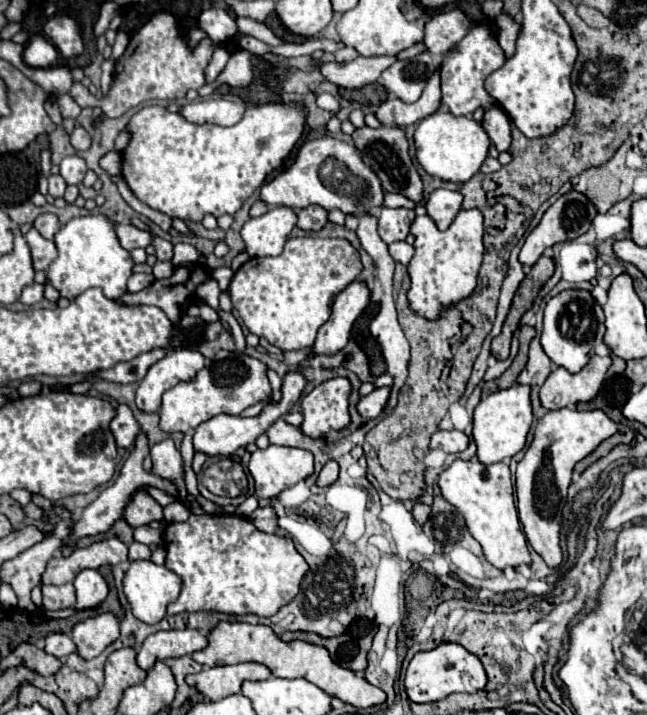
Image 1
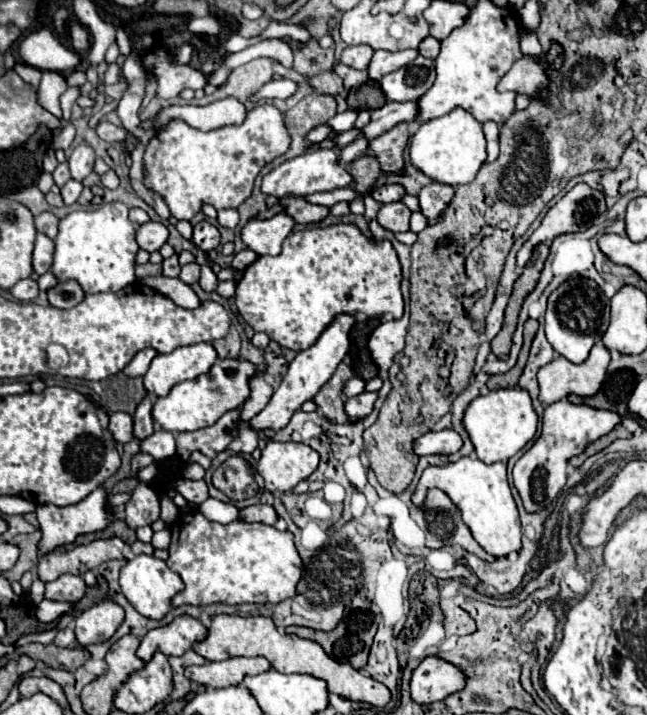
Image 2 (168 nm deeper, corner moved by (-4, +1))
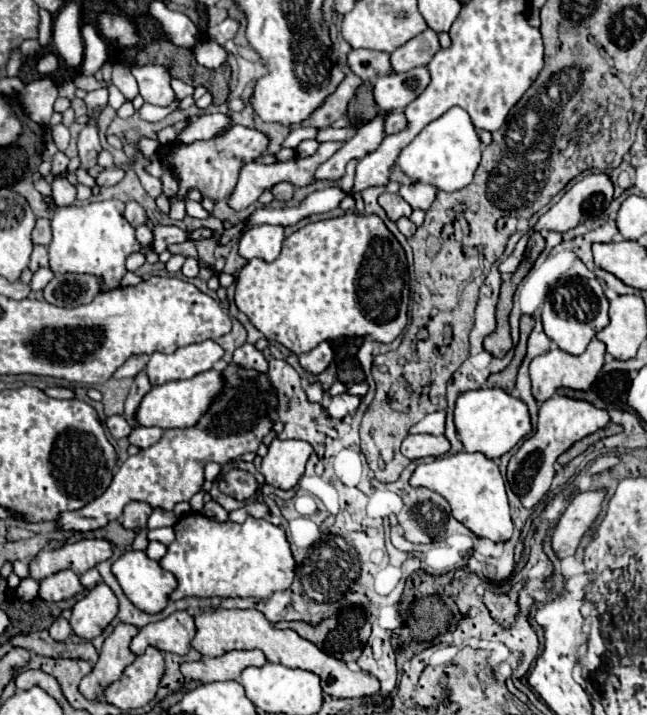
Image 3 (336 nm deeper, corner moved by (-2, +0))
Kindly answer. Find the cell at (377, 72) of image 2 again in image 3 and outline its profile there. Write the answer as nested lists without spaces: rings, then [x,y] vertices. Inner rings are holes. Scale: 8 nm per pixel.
[[[427,28],[423,30],[423,34],[417,34],[415,38],[411,38],[411,42],[405,42],[391,54],[393,70],[407,72],[417,66],[427,66],[439,48],[441,46],[437,34],[431,28]]]

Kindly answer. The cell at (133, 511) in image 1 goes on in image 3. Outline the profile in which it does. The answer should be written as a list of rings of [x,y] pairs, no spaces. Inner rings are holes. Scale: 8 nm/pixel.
[[[129,502],[123,510],[121,524],[125,528],[131,528],[131,530],[141,530],[141,528],[145,528],[151,512],[153,512],[153,508],[147,506],[145,502]]]

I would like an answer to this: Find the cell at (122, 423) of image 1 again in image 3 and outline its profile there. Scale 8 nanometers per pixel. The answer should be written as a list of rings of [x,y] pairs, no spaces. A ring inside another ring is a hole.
[[[109,416],[109,418],[107,418],[107,428],[109,428],[109,432],[111,432],[111,436],[113,436],[115,440],[125,438],[125,436],[129,436],[129,432],[131,432],[131,426],[129,426],[129,422],[125,420],[125,416]]]

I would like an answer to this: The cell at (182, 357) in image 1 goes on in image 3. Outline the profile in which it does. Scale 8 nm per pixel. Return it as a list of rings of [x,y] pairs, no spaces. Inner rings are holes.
[[[205,340],[199,344],[183,346],[173,354],[155,352],[147,362],[145,370],[151,384],[155,386],[171,380],[193,378],[205,370],[211,370],[221,356],[223,356],[223,348],[213,340]]]

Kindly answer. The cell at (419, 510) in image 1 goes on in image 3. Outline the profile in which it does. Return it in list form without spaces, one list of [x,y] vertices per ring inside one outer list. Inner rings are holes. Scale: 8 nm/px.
[[[457,452],[451,456],[435,458],[433,462],[419,464],[415,472],[409,478],[411,486],[425,486],[437,494],[441,494],[455,516],[455,508],[459,508],[459,498],[465,498],[465,514],[463,518],[457,518],[461,524],[465,524],[473,534],[481,538],[489,538],[493,542],[505,542],[509,540],[513,532],[513,522],[509,514],[509,502],[505,494],[505,482],[501,478],[497,462],[485,458],[479,452]]]

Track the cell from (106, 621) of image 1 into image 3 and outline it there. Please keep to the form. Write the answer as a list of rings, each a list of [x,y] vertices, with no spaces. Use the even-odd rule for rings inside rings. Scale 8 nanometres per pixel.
[[[101,580],[95,584],[95,588],[89,590],[85,598],[73,606],[71,612],[73,614],[69,618],[69,624],[73,632],[83,640],[91,640],[99,636],[117,616],[117,598],[113,590]]]

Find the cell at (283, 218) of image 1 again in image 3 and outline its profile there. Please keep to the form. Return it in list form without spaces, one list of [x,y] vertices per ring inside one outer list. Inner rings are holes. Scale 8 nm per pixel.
[[[255,226],[249,232],[245,232],[239,238],[239,256],[243,256],[245,260],[265,260],[265,262],[273,262],[279,252],[281,252],[281,244],[283,244],[283,226]]]

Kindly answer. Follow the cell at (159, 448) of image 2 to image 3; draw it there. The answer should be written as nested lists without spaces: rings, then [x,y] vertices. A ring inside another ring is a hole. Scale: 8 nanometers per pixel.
[[[137,426],[131,430],[129,434],[129,442],[139,446],[139,448],[149,448],[153,444],[159,442],[163,430],[161,428],[145,428],[145,426]]]

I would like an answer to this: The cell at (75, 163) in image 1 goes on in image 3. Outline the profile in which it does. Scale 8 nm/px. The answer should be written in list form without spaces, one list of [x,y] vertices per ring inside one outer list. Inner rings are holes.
[[[101,108],[95,110],[93,116],[89,116],[87,126],[79,134],[79,158],[81,158],[81,168],[85,168],[85,170],[89,170],[91,166],[97,164],[97,154],[101,152],[99,128],[97,128],[99,112],[101,112]]]

